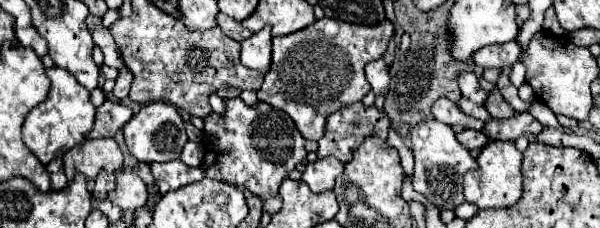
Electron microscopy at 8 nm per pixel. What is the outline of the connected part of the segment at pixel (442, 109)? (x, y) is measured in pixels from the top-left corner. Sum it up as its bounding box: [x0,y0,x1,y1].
[432,99,484,131]

